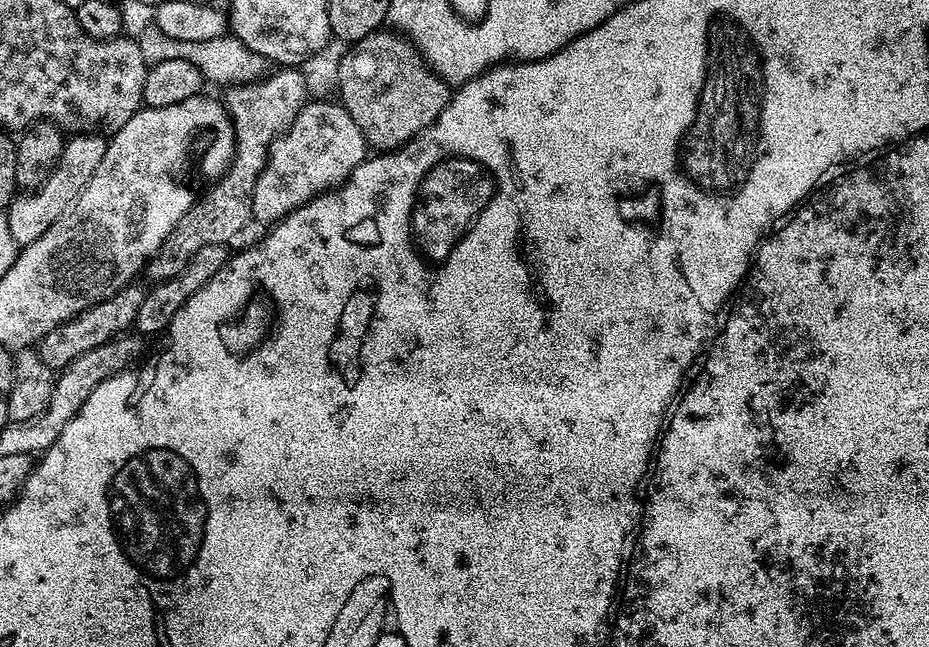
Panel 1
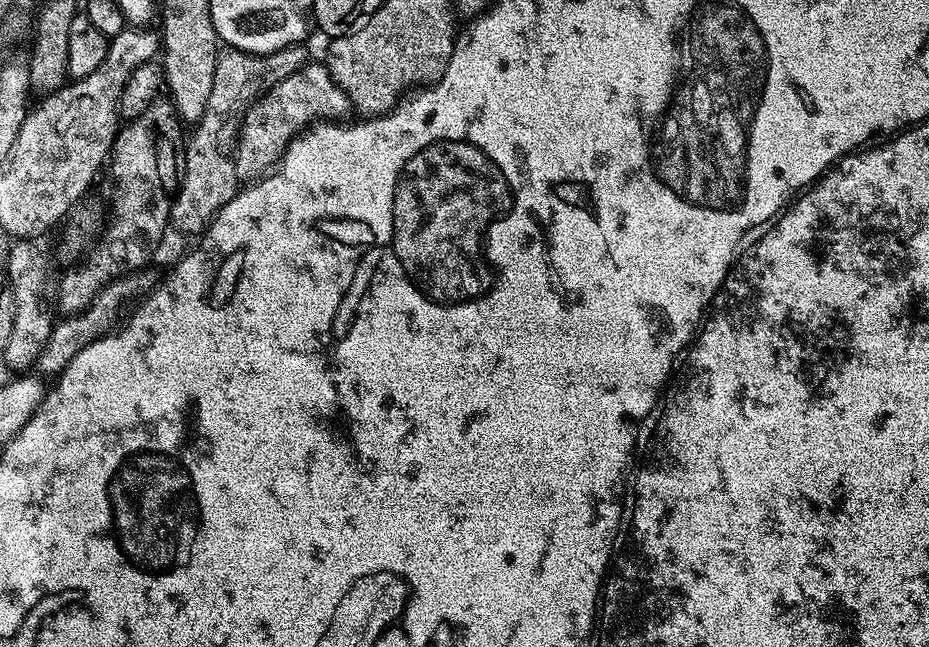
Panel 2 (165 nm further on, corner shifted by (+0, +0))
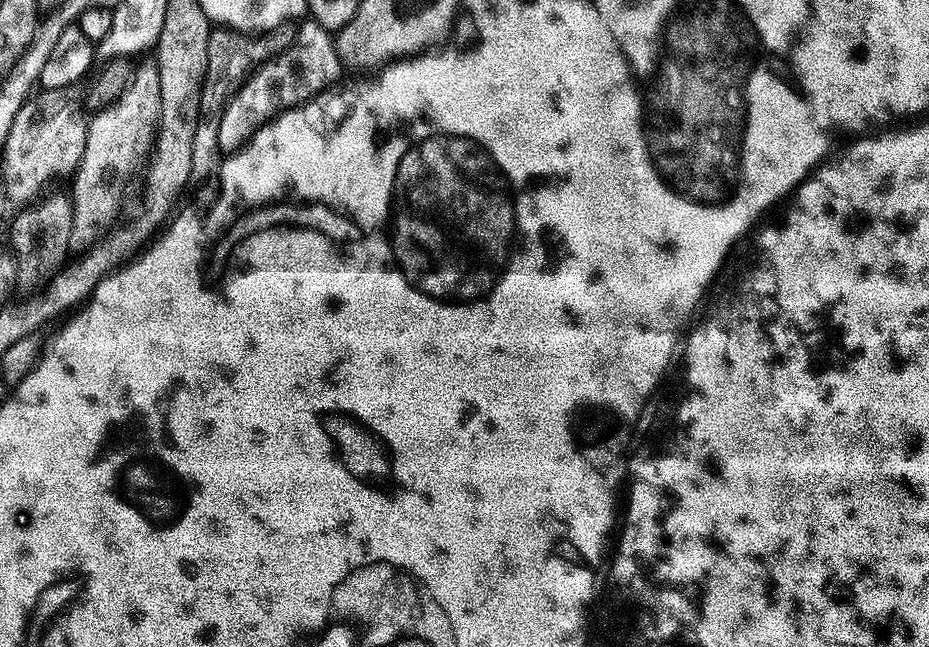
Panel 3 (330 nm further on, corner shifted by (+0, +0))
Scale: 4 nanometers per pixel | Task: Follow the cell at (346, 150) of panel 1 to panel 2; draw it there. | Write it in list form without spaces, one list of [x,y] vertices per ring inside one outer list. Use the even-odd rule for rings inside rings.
[[[309,62],[290,78],[275,84],[270,92],[261,96],[244,116],[240,138],[236,142],[236,173],[241,182],[256,182],[269,175],[284,159],[288,145],[309,126],[321,122],[340,122],[347,112],[353,111],[346,94],[334,82],[323,63]]]

